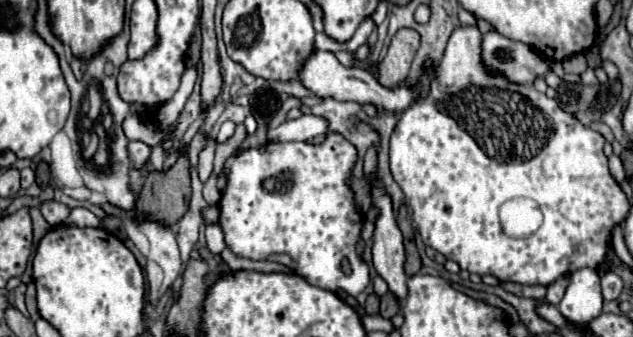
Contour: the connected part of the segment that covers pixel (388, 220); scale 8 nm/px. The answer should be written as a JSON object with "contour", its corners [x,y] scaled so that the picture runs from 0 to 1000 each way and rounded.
{"contour":[[[603,549],[588,555],[588,602],[600,620],[600,644],[594,656],[594,685],[591,685],[591,733],[588,733],[591,792],[597,816],[613,840],[616,869],[622,869],[622,881],[635,899],[645,881],[635,691],[626,668],[616,585]]]}

